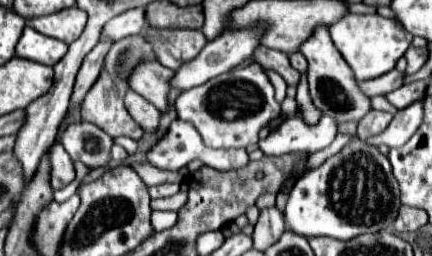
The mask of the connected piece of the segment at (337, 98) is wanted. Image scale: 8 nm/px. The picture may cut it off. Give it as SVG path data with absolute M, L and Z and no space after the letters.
M318 25L314 29L314 33L300 45L300 53L308 59L308 85L312 103L322 113L344 123L344 121L360 121L370 111L370 99L358 89L352 69L334 47L326 25Z

